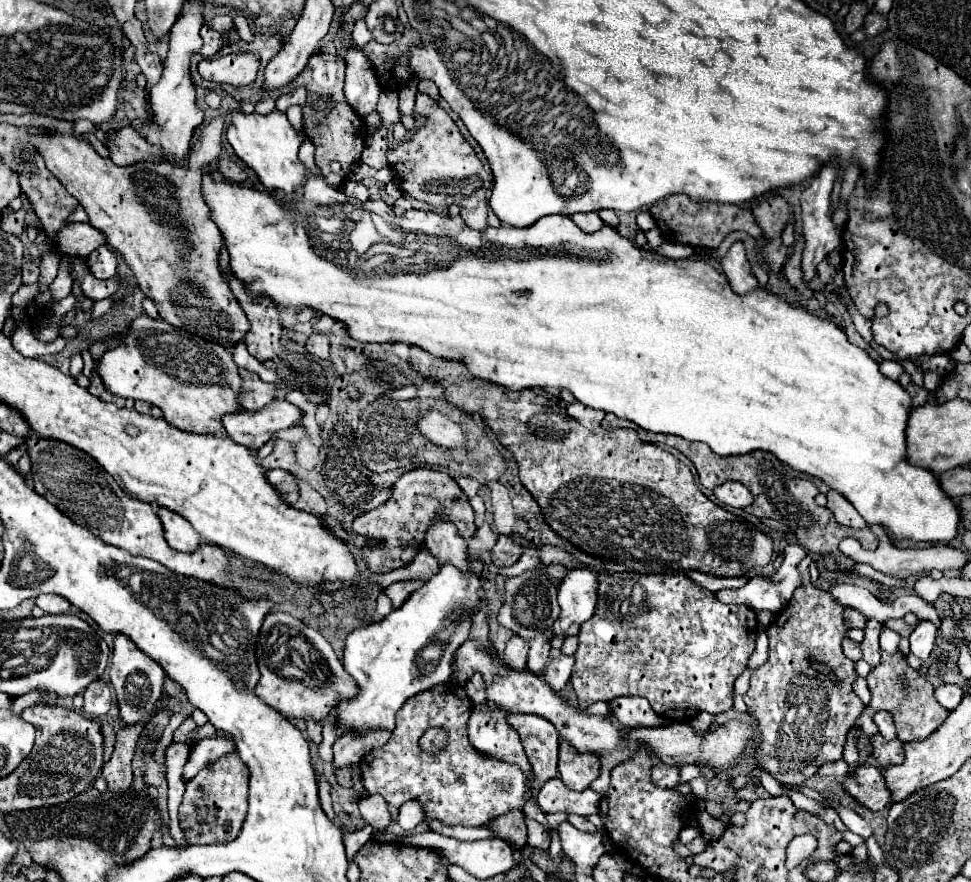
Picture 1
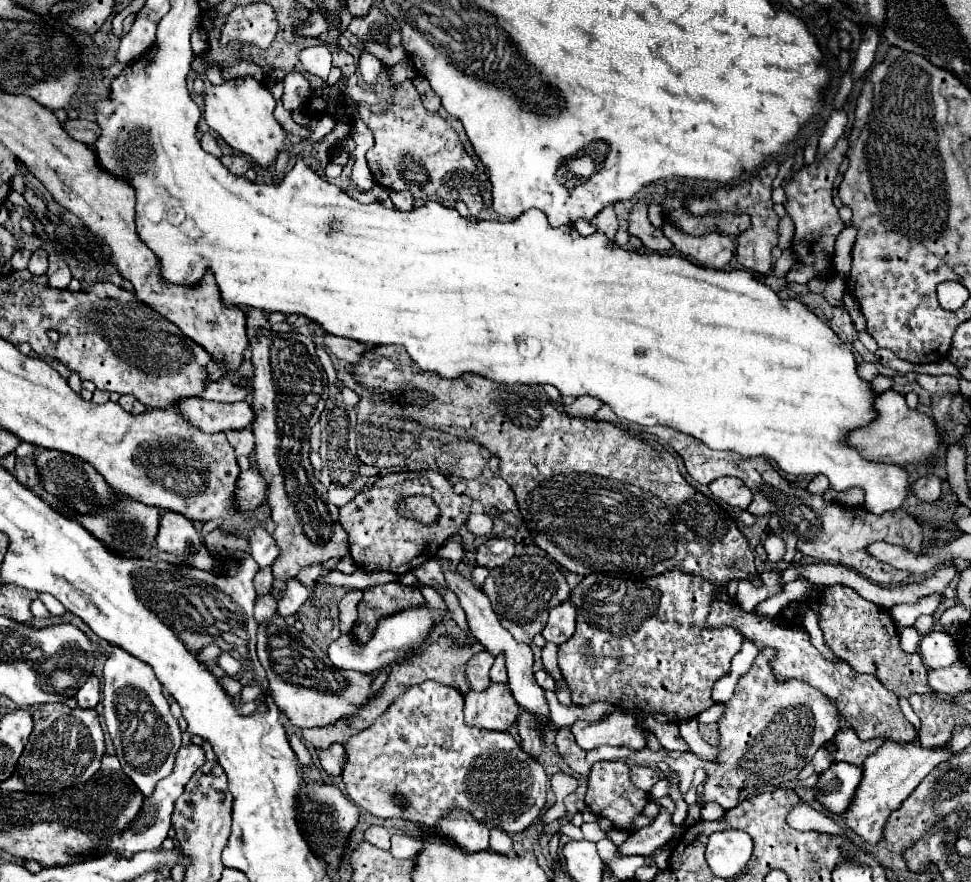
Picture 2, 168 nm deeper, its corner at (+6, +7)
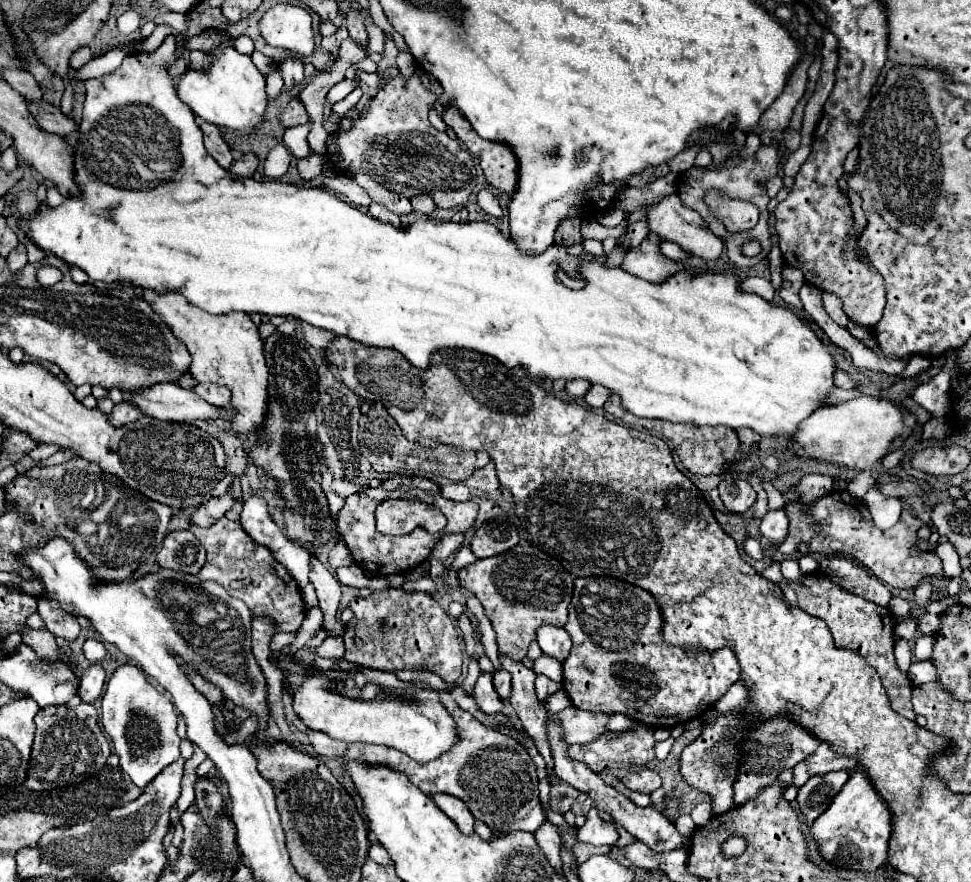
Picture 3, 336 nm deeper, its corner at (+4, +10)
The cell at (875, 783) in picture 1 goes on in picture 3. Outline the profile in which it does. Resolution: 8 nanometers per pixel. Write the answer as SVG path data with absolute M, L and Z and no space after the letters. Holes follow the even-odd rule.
M837 770L829 774L815 774L799 788L799 806L805 822L811 824L819 814L823 814L831 800L839 794L843 784L849 780L849 770Z

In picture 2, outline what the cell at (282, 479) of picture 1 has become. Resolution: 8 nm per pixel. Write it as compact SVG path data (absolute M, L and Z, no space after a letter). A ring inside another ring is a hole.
M247 469L239 475L239 485L235 485L235 505L245 513L251 513L265 501L267 483L257 469Z

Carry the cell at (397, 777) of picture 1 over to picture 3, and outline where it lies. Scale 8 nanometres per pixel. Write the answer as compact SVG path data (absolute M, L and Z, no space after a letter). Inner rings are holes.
M413 682L413 684L417 688L435 692L441 704L453 716L457 724L457 742L453 744L453 748L433 762L419 764L395 748L375 744L349 744L345 756L341 758L343 772L347 774L349 762L365 766L389 766L391 770L405 774L427 796L451 794L461 798L471 810L471 814L477 820L485 822L493 832L515 832L515 830L535 832L545 822L545 812L539 800L537 766L529 756L529 752L511 736L505 736L497 730L483 726L473 714L461 710L447 690L431 688L425 682Z

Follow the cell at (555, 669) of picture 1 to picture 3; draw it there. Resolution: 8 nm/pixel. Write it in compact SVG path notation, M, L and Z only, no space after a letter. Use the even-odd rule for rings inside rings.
M537 676L537 680L535 680L535 690L537 690L537 698L539 698L539 700L545 700L547 696L555 694L555 692L559 690L559 686L557 686L551 678L547 678L547 676Z

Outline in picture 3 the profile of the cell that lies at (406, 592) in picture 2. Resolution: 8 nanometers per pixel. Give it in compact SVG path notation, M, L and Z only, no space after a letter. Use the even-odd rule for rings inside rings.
M397 588L375 590L369 598L351 600L353 620L345 626L345 658L357 666L375 670L413 670L427 666L447 684L461 676L461 638L447 612L425 592L403 592Z

